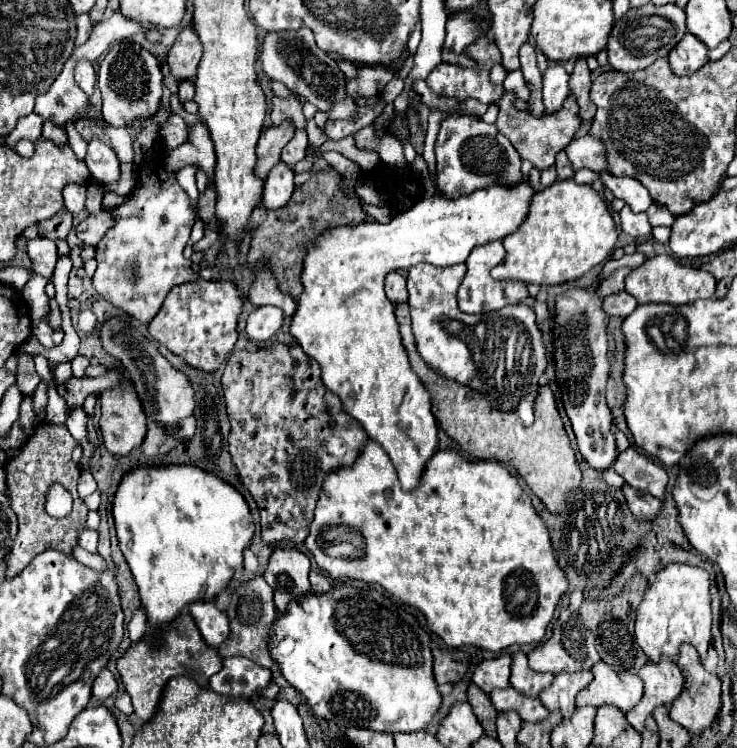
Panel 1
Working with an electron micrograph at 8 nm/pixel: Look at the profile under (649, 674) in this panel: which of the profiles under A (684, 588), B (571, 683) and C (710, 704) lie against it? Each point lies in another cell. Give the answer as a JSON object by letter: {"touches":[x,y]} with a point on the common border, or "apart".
{"A":{"touches":[660,660]},"B":"apart","C":{"touches":[682,686]}}

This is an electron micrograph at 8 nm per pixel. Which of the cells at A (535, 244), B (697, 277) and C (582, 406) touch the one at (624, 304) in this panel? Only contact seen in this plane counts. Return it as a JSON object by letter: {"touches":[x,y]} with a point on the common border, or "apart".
{"A":"apart","B":{"touches":[631,295]},"C":{"touches":[605,297]}}

